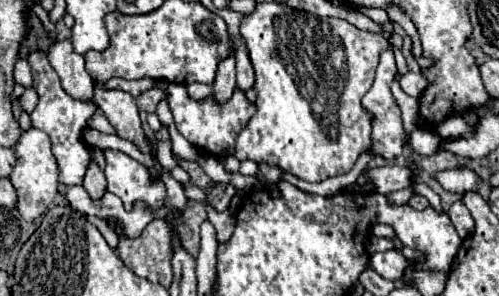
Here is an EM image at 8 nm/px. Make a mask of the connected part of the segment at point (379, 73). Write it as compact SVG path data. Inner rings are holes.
M388 48L380 56L380 64L376 68L376 78L374 78L372 88L362 96L362 108L372 114L372 134L370 134L370 138L372 138L372 152L376 156L386 158L386 160L398 158L402 154L404 144L406 144L406 130L404 130L404 124L402 124L400 106L392 98L392 92L390 92L390 84L392 84L394 76L396 76L394 54L392 54L392 48Z

